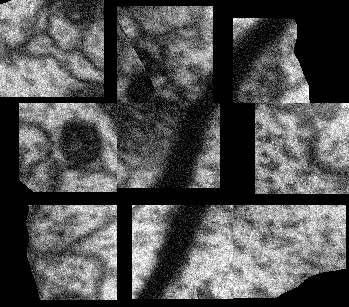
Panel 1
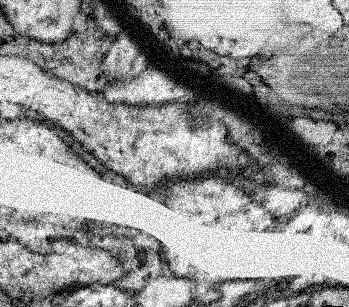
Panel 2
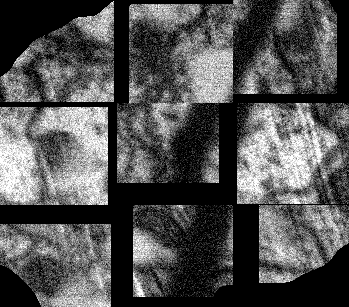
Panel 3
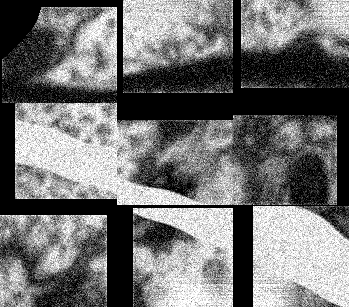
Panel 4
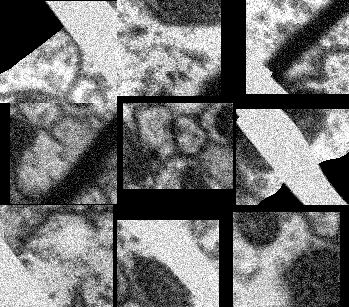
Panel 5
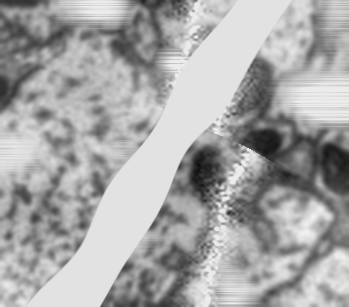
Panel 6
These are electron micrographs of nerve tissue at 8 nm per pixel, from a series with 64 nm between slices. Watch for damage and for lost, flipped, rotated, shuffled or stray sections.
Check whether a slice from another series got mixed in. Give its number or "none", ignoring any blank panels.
2

